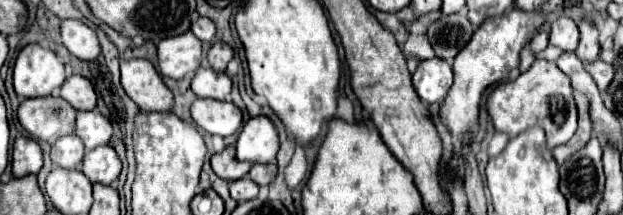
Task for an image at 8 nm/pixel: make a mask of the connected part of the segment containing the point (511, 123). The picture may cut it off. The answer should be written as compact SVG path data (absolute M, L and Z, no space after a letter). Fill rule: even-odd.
M534 60L530 70L522 72L516 80L498 84L486 102L488 116L494 124L494 130L508 134L510 138L518 136L530 126L540 126L546 132L546 146L552 150L560 144L566 144L576 132L576 104L572 98L570 78L548 60ZM556 96L556 120L552 112L552 98Z

